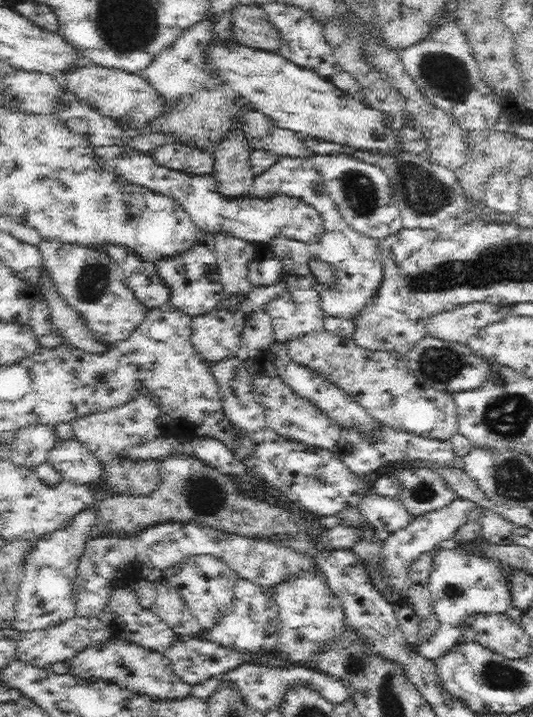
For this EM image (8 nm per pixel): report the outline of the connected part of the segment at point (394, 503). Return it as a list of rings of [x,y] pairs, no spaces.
[[[367,494],[358,509],[365,522],[387,534],[404,528],[414,518],[397,498],[377,494]]]

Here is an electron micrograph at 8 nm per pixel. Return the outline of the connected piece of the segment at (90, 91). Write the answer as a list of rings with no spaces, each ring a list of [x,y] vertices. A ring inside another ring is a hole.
[[[70,66],[60,70],[66,80],[65,90],[100,113],[118,118],[124,124],[142,124],[162,114],[162,97],[140,74],[132,74],[121,68],[94,66]]]

